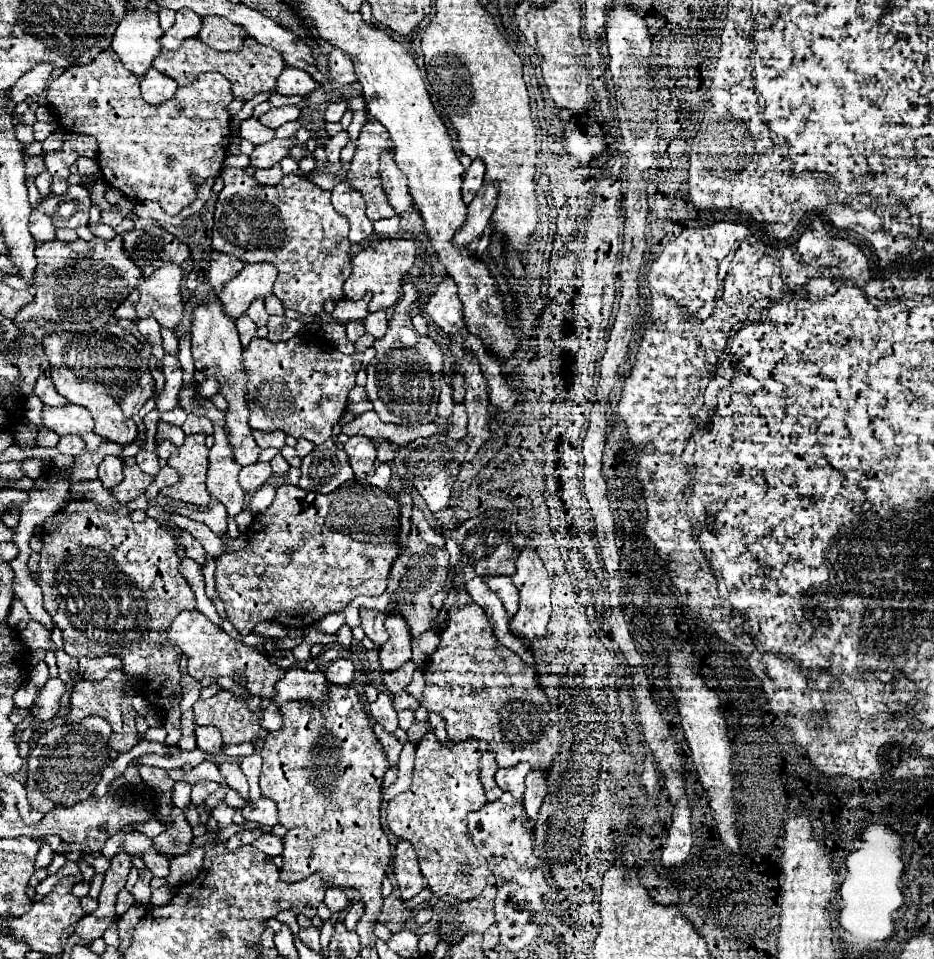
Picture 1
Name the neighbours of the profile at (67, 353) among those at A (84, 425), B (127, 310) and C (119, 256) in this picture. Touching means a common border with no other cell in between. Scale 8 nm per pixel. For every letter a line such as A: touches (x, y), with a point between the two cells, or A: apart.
A: touches (92, 418)
B: apart
C: touches (82, 333)

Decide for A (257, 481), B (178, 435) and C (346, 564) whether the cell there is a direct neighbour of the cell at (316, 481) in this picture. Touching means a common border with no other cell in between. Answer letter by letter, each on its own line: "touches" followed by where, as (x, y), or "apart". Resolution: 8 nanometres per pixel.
A: apart
B: apart
C: touches (320, 492)

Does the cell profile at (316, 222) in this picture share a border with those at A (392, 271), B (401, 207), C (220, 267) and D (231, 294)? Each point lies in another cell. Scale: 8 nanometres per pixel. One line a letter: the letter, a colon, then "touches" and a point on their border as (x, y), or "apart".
A: touches (348, 276)
B: apart
C: touches (230, 254)
D: touches (272, 265)

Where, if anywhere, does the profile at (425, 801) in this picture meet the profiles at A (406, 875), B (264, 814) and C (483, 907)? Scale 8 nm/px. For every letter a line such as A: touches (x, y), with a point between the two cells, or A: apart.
A: touches (417, 860)
B: apart
C: touches (467, 899)

